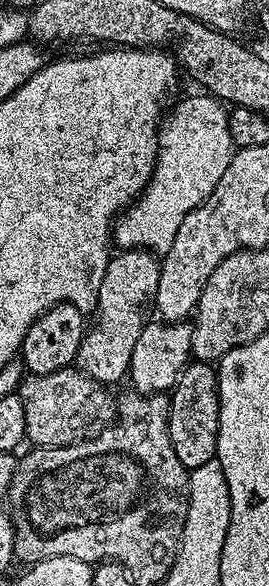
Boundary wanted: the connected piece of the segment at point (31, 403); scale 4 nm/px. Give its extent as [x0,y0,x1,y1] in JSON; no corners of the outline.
[17,367,117,449]

